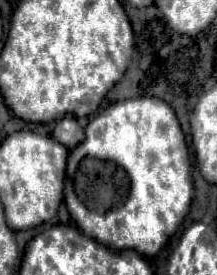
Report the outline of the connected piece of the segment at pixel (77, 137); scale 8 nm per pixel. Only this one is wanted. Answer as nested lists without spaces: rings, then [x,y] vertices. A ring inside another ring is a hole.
[[[67,115],[67,117],[63,117],[55,125],[53,139],[57,139],[59,143],[63,143],[67,149],[73,149],[73,147],[77,147],[77,143],[81,143],[85,139],[85,131],[79,127],[79,123],[75,121],[75,117]]]

